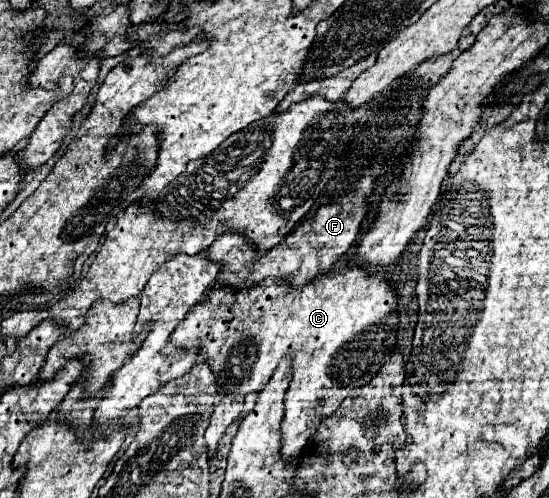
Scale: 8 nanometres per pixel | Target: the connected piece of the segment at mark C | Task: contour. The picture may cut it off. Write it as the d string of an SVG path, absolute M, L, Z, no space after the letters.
M350 269L350 271L342 271L342 273L334 273L334 275L318 275L314 277L308 285L300 287L300 289L288 289L282 281L276 281L276 279L266 279L262 281L260 285L256 285L254 289L248 289L248 291L236 291L236 293L224 293L224 299L220 305L214 307L212 315L208 321L204 323L198 323L198 331L196 331L196 323L188 329L190 337L180 337L180 327L172 333L170 337L170 343L174 343L176 347L182 345L182 349L194 349L196 343L198 343L198 357L200 361L206 361L212 369L212 373L216 375L218 379L218 393L222 397L232 397L232 399L244 399L248 393L258 393L262 391L262 387L270 381L276 365L280 363L280 359L288 357L290 363L292 363L292 369L294 369L294 375L292 375L292 383L286 391L286 399L284 399L284 419L280 423L280 433L282 433L282 449L280 449L280 455L282 455L282 461L284 463L294 463L300 455L300 451L306 447L306 443L310 441L310 437L314 435L314 431L318 429L318 425L322 423L322 419L330 417L330 413L336 411L336 407L348 397L348 393L360 383L360 381L366 381L370 383L370 379L378 373L378 369L386 363L386 359L392 355L394 347L396 347L396 331L398 331L398 309L396 309L396 293L392 291L392 287L388 285L386 277L382 271L378 271L376 275L368 275L366 271L362 269Z

